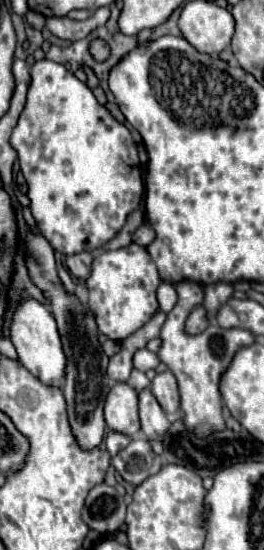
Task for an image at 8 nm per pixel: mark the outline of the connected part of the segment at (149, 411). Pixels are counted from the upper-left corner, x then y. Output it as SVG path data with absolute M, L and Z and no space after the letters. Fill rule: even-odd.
M143 390L139 394L139 418L141 418L141 432L145 434L147 440L163 440L167 428L171 426L169 418L161 410L151 390Z

